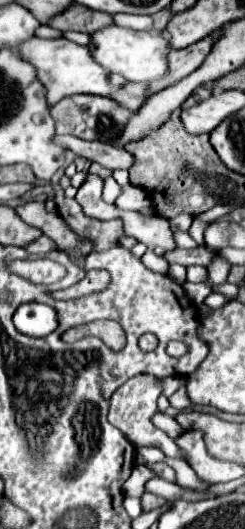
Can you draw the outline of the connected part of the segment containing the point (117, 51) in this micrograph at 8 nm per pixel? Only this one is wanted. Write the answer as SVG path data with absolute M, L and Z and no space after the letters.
M106 26L92 34L88 50L100 66L104 66L108 72L116 72L124 76L128 82L150 84L154 78L162 78L162 74L166 74L168 42L148 32L136 32L120 26Z

